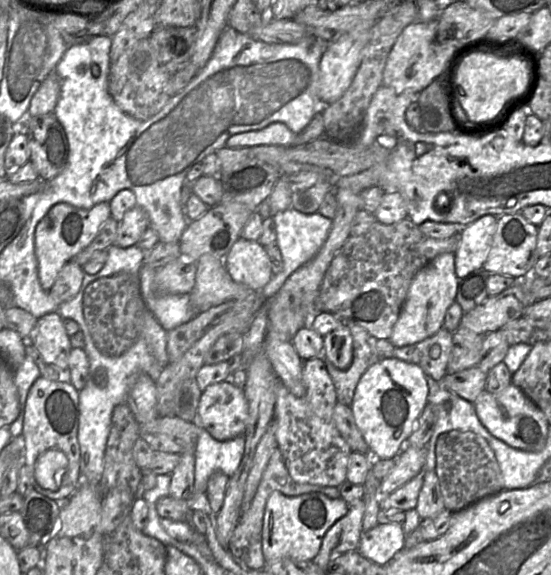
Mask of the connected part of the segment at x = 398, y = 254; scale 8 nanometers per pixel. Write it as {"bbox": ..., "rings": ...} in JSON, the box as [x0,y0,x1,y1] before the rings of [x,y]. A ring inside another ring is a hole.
{"bbox":[316,217,461,339],"rings":[[[408,217],[398,223],[375,222],[363,235],[350,236],[331,261],[319,294],[316,311],[352,321],[378,339],[391,337],[414,276],[443,253],[455,253],[461,232],[449,238],[425,236]]]}

